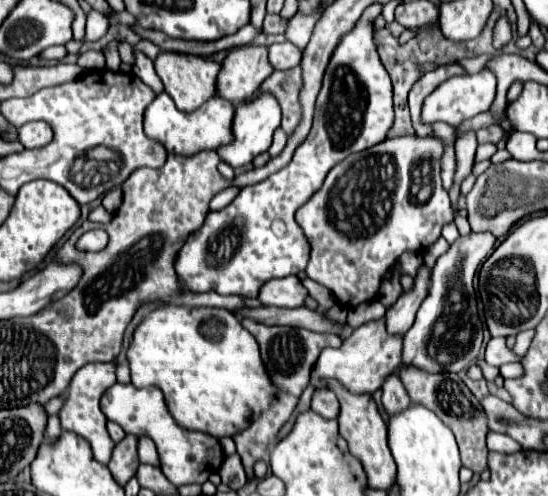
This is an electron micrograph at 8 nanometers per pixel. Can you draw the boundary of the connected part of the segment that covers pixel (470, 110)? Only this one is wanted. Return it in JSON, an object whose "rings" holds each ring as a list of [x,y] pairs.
{"rings":[[[482,68],[480,72],[464,72],[462,76],[454,76],[442,82],[424,102],[422,120],[426,122],[446,122],[452,128],[458,128],[462,122],[470,120],[472,116],[486,112],[496,94],[496,74],[490,68]]]}

